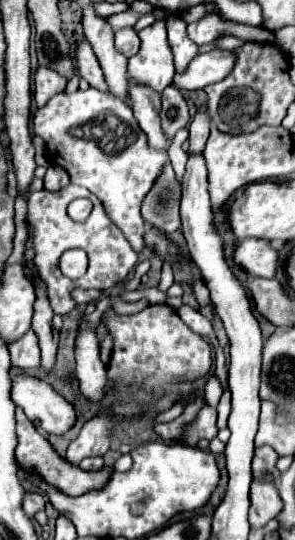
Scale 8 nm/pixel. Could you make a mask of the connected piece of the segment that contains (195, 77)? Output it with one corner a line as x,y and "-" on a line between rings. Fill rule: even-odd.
213,50
207,54
197,54
195,60
191,60
191,66
187,66
187,72
177,72
173,78
173,84
181,90
199,90
207,84
223,80
227,72
231,72
235,62
233,52
229,50

